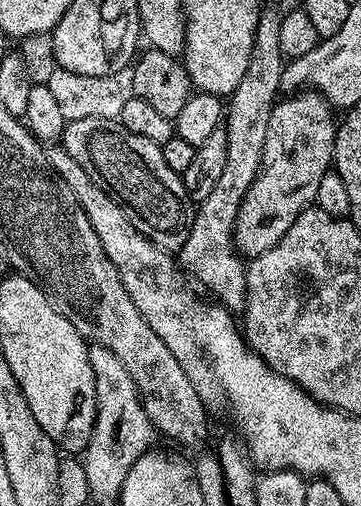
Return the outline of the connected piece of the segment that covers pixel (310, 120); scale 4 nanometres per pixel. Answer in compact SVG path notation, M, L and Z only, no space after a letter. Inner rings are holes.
M294 91L275 101L274 110L270 113L270 118L268 119L268 135L264 139L262 162L260 163L258 174L252 183L252 187L246 192L244 199L240 203L240 211L236 215L236 223L234 224L234 247L243 258L253 259L260 256L264 251L271 249L282 238L284 231L288 231L288 227L292 227L292 223L296 221L299 215L315 204L316 191L320 187L320 179L324 179L324 175L331 172L332 162L334 160L334 134L336 132L336 117L334 121L334 116L336 116L335 110L322 98L321 93Z

